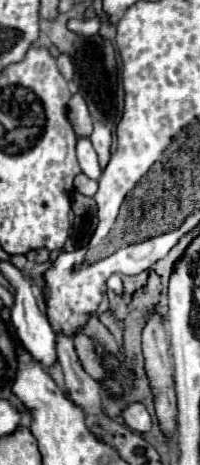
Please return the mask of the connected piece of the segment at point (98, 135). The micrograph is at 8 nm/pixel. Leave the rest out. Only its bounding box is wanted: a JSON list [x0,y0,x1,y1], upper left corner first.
[90,121,112,167]

